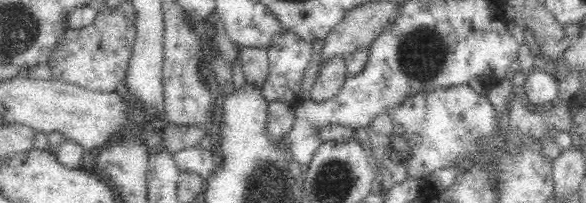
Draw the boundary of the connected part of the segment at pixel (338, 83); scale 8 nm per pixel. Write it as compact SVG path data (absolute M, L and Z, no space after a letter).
M334 54L321 63L319 73L311 89L311 99L316 102L329 99L344 86L348 78L348 54Z

